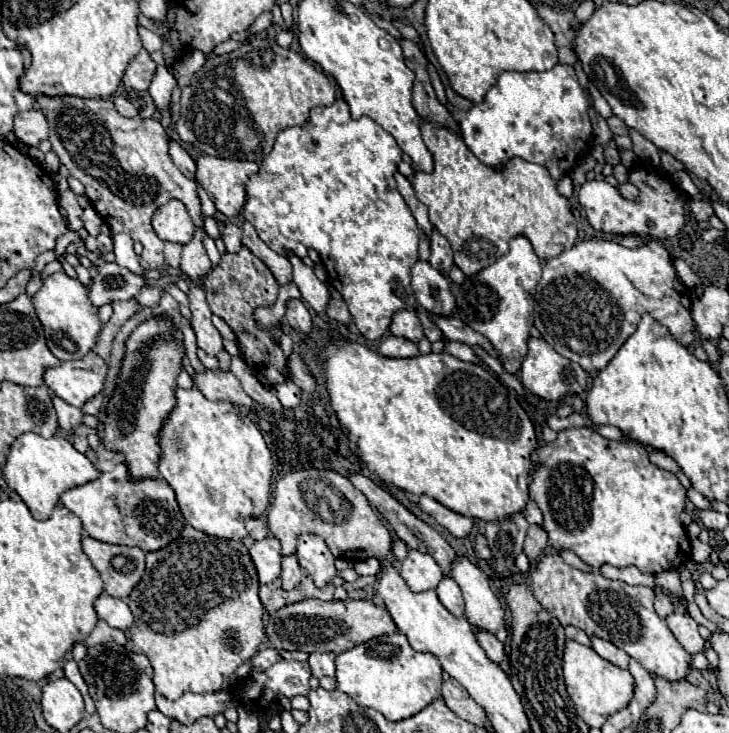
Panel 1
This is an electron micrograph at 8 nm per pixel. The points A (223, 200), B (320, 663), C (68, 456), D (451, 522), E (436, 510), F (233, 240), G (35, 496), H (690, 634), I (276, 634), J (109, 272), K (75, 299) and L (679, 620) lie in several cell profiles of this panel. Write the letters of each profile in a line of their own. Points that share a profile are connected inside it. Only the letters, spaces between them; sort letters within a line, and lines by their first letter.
A
B
C G
D E
F
H L
I
J
K

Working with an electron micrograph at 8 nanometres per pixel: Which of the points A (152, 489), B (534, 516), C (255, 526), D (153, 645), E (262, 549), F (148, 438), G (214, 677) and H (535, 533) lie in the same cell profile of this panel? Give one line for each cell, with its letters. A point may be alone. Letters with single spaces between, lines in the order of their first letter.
A
B
C
D G
E
F
H

